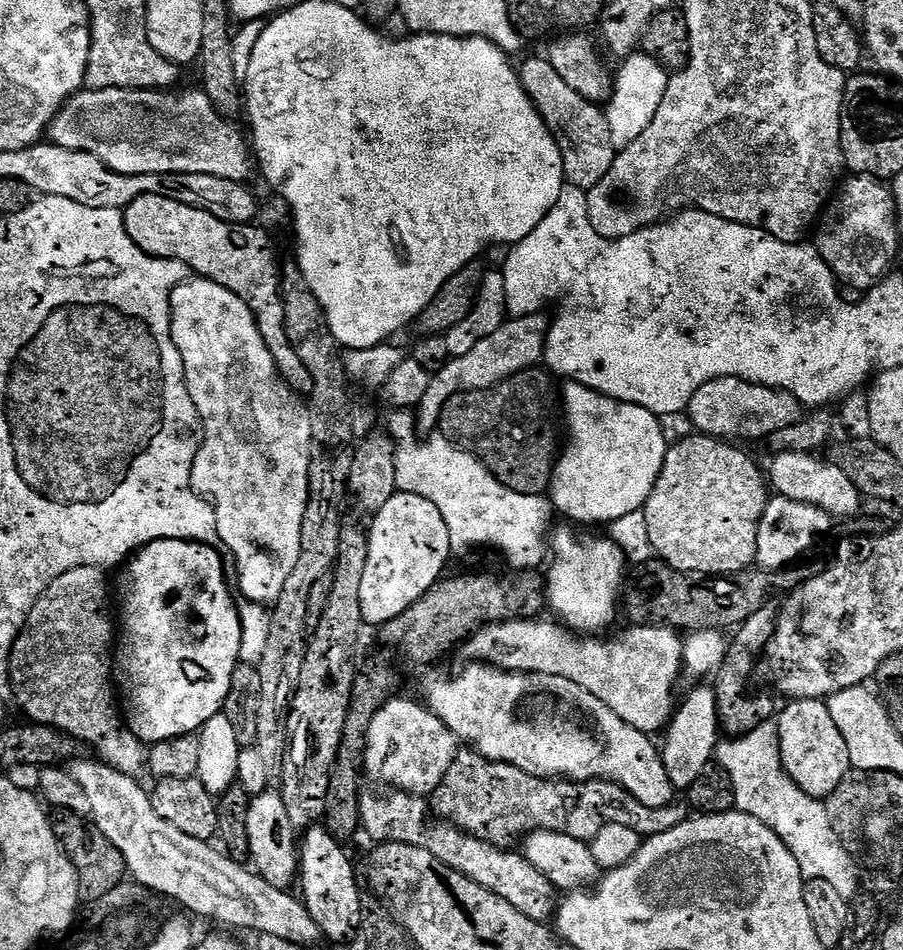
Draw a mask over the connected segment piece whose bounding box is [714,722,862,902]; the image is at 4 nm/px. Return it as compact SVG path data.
M765 722L744 736L721 739L716 745L714 760L719 767L728 771L730 782L734 782L735 811L750 814L750 818L758 818L758 822L770 826L770 830L774 830L774 834L782 838L790 854L794 854L805 878L830 882L830 886L836 887L838 894L842 894L842 898L850 902L858 895L862 885L860 885L860 876L856 873L857 865L854 863L854 858L842 846L838 834L834 834L830 826L827 803L815 800L813 796L803 792L794 782L794 778L790 778L790 774L784 769L780 757L780 729L775 723Z

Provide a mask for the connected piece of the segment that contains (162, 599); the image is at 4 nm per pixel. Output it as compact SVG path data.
M155 540L145 544L127 561L128 569L120 576L120 600L118 596L118 639L114 644L114 683L122 701L122 711L129 730L151 746L166 742L170 738L199 733L201 726L210 718L221 715L226 698L230 694L230 678L234 678L236 665L240 663L242 646L241 609L236 608L237 597L228 589L228 576L224 573L224 560L211 544L196 543L194 540Z

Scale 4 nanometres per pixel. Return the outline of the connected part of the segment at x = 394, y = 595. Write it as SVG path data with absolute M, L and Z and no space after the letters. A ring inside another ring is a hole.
M397 491L396 496L390 498L390 502L386 502L386 506L382 506L382 510L375 512L371 520L372 524L370 523L368 528L366 574L362 574L362 618L365 625L372 626L372 624L377 624L377 626L383 626L389 624L394 618L398 618L398 614L402 614L402 610L414 606L414 602L418 602L418 598L422 598L422 594L426 594L426 590L430 590L430 586L434 586L437 580L445 575L444 567L448 564L448 556L451 557L453 555L453 550L450 546L450 530L446 530L446 522L442 518L438 506L434 506L434 502L430 502L418 494Z

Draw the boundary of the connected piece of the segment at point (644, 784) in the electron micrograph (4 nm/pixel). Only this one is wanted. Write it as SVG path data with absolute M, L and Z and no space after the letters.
M472 662L467 665L469 668L461 670L457 676L452 676L449 680L432 680L428 684L428 701L427 707L438 717L441 722L451 732L456 735L457 741L464 740L469 749L475 750L483 754L486 759L494 762L502 762L514 766L518 770L522 770L526 774L534 774L543 780L570 780L579 782L581 780L608 780L611 784L622 786L631 794L638 802L642 802L642 806L653 810L664 810L669 807L668 804L678 792L673 788L668 774L666 774L666 766L663 765L661 749L652 745L653 737L646 732L634 730L634 726L630 726L626 722L622 722L622 718L618 718L618 714L614 714L614 710L610 710L610 706L606 706L606 702L602 702L598 698L594 698L594 694L590 694L590 690L582 690L582 686L578 686L578 682L570 682L570 678L558 678L554 674L538 674L537 672L505 672L503 668L493 668L487 662Z

